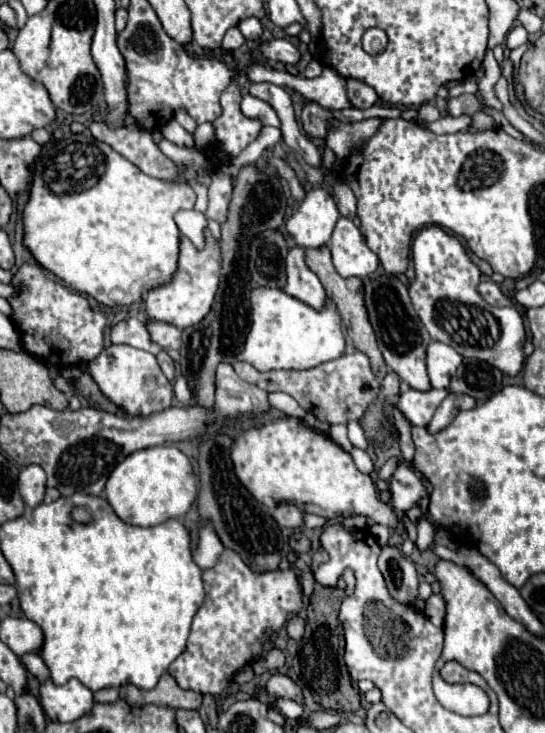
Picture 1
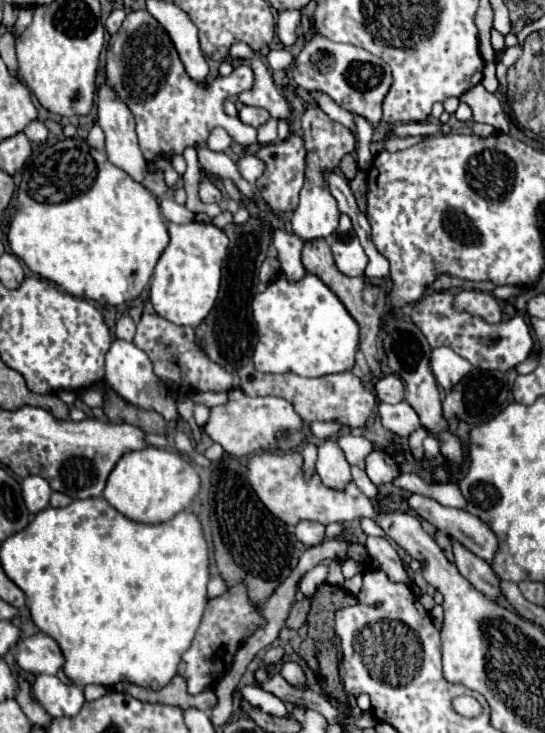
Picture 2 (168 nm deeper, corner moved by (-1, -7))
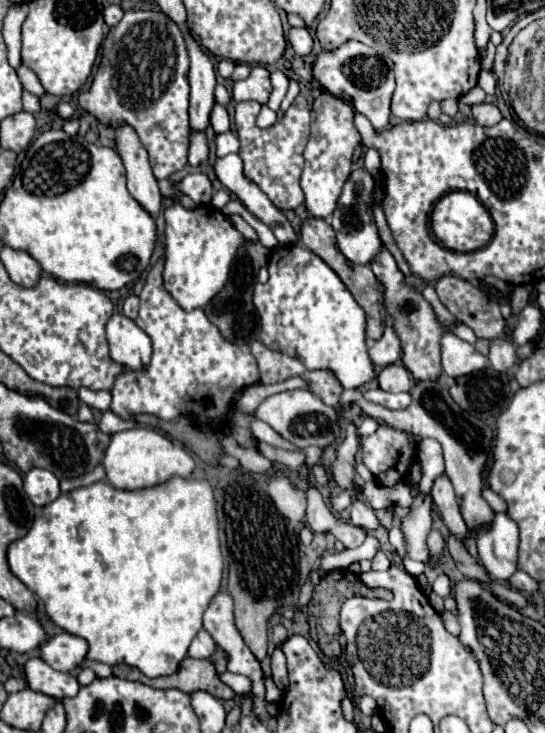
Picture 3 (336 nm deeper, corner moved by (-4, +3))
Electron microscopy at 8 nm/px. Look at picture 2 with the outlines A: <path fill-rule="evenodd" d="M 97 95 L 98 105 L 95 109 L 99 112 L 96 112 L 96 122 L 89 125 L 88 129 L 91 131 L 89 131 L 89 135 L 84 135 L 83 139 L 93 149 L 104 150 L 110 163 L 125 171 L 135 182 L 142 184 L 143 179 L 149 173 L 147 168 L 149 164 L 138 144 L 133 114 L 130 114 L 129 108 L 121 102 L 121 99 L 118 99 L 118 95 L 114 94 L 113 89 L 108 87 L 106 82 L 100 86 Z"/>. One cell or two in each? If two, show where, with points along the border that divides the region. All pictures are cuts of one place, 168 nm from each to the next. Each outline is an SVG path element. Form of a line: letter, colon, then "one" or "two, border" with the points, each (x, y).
A: two, border (96, 122), (104, 136), (104, 149)

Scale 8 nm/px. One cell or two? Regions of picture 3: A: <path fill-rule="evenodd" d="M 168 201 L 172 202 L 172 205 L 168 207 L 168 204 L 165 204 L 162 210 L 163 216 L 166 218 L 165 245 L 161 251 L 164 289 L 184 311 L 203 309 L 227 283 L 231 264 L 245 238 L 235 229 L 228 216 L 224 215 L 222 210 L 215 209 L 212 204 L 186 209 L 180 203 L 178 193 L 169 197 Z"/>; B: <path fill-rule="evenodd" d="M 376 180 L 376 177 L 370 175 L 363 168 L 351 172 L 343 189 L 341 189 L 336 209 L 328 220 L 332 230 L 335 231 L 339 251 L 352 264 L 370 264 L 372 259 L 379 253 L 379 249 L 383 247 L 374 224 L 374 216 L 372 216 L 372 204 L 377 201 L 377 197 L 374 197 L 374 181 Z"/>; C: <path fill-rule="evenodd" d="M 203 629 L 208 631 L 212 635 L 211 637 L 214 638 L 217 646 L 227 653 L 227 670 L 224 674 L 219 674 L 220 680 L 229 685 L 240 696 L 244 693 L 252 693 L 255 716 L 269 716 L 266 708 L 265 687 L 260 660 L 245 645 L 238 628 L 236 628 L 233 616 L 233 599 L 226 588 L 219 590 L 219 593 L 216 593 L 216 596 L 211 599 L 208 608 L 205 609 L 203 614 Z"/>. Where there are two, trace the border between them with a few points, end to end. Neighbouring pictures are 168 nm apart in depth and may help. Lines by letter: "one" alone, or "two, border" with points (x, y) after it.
A: one
B: one
C: two, border (227, 670), (245, 674), (252, 681), (251, 692)

